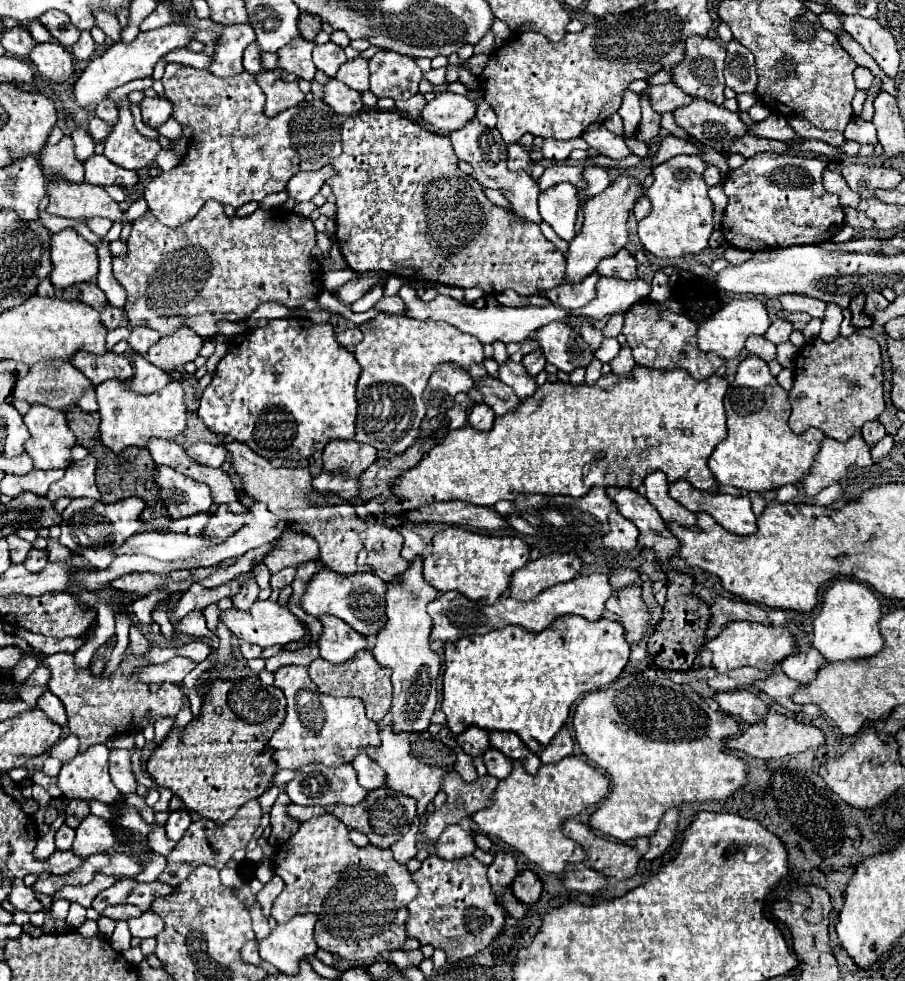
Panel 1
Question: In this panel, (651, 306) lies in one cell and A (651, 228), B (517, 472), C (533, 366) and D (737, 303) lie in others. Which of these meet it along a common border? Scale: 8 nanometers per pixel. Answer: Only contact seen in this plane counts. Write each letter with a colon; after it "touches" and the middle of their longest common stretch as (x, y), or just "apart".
A: apart
B: touches (674, 368)
C: apart
D: touches (704, 350)

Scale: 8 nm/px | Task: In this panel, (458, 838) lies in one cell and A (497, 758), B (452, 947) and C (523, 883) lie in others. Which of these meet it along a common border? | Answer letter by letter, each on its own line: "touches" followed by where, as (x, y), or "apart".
A: apart
B: touches (451, 859)
C: apart

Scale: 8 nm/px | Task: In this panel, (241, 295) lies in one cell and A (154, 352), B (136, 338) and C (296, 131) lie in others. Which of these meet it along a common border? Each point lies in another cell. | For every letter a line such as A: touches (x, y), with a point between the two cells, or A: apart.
A: touches (189, 328)
B: touches (148, 326)
C: touches (186, 220)

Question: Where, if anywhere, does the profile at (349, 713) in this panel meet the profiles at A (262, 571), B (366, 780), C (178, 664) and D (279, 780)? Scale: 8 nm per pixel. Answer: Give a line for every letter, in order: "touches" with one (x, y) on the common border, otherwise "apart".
A: apart
B: touches (357, 753)
C: apart
D: touches (286, 768)

